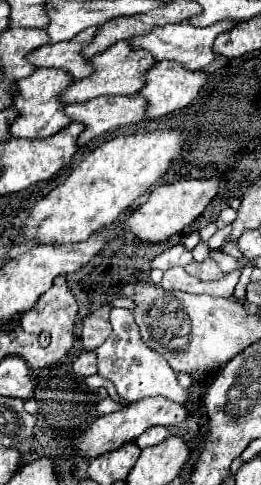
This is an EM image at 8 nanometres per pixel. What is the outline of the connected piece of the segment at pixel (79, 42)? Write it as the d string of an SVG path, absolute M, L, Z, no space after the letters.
M89 27L75 35L71 41L63 43L51 43L43 45L35 51L29 51L25 59L33 63L35 67L47 67L47 69L65 69L73 79L83 79L91 75L91 67L87 67L87 61L79 55L79 51L91 41L97 27Z

